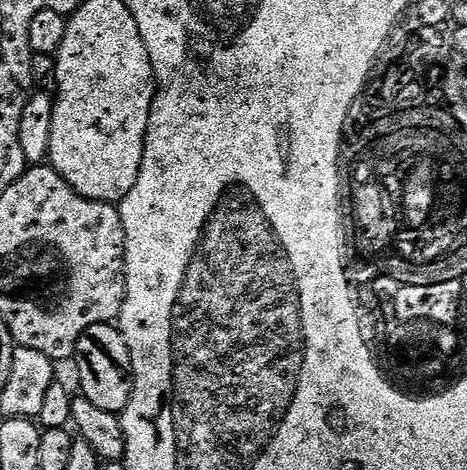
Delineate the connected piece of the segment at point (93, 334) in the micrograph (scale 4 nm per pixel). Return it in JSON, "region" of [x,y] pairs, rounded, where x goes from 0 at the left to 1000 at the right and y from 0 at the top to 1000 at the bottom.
{"region":[[[244,689],[201,691],[173,713],[161,740],[156,779],[169,791],[169,819],[176,843],[184,845],[199,866],[216,866],[216,874],[261,881],[276,857],[285,826],[281,791],[281,757],[261,709]]]}

